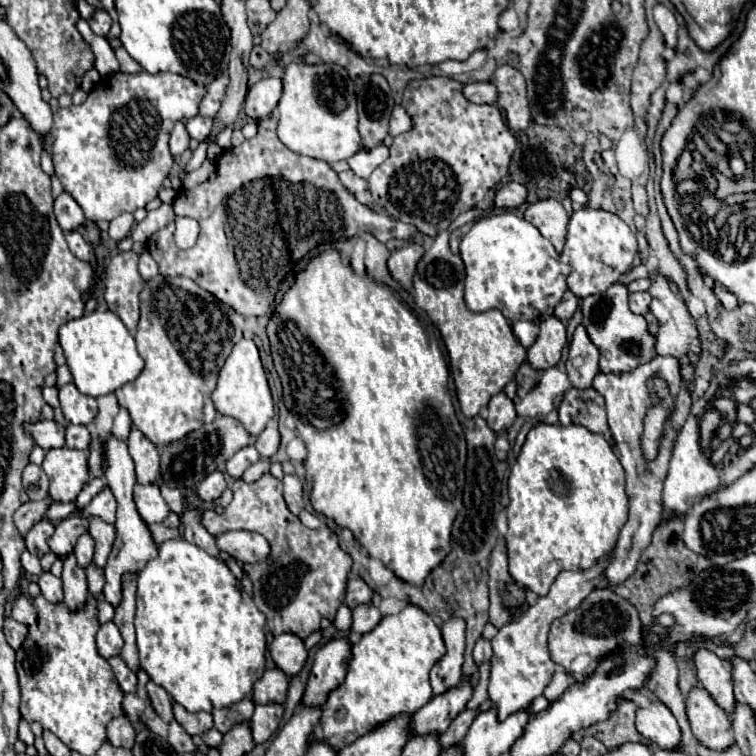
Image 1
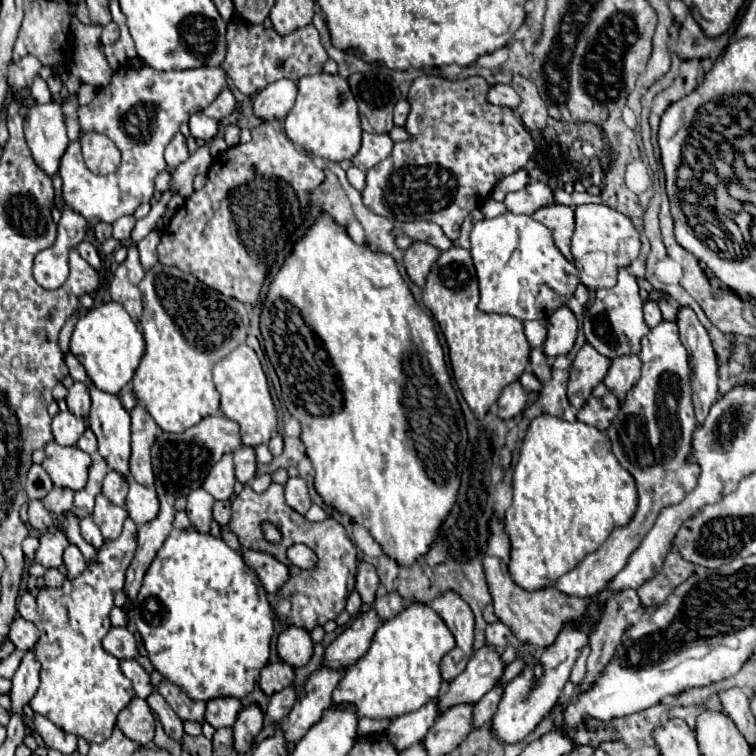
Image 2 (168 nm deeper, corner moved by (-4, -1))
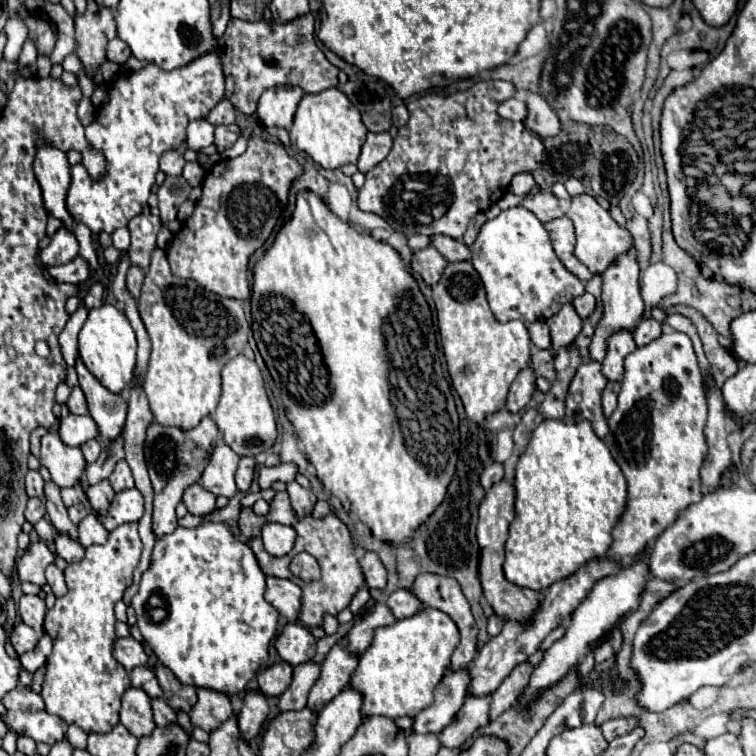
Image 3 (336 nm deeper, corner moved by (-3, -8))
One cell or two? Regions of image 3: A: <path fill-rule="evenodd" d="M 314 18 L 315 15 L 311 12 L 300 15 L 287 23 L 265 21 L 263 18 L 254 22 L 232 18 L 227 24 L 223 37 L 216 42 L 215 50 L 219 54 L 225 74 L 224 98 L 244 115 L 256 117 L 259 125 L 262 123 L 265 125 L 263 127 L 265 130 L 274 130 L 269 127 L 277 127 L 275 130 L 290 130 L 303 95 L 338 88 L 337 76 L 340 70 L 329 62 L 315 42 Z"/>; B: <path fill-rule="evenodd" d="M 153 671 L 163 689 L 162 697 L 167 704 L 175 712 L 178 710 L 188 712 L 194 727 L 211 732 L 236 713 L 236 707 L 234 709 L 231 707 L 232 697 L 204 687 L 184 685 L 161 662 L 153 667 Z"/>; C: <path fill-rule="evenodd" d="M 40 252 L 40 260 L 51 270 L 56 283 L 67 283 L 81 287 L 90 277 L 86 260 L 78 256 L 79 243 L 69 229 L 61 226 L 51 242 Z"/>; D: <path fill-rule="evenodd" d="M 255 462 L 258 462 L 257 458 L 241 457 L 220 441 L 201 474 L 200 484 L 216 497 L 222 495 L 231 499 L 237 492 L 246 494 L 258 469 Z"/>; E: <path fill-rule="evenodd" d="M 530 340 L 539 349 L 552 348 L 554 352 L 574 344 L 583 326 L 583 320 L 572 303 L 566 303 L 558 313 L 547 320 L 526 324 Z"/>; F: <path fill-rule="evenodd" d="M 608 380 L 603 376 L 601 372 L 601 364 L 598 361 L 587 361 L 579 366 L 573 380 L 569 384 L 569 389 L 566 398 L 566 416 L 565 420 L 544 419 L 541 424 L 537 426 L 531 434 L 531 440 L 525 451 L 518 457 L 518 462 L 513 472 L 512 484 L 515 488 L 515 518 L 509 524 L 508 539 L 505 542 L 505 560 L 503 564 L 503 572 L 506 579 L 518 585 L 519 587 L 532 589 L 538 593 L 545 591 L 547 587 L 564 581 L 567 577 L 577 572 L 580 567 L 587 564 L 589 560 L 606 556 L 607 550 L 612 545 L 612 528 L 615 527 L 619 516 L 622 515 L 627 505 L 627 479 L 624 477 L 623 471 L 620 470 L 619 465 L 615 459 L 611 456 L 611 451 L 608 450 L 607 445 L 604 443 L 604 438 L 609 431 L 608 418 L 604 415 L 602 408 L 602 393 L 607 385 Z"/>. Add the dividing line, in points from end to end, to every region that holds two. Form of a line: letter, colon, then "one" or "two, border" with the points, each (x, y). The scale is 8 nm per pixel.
A: two, border (305, 94), (297, 85), (279, 84), (271, 86), (258, 98), (255, 116)
B: two, border (196, 688), (196, 700), (188, 711)
C: two, border (77, 256), (68, 262), (54, 265), (50, 269)
D: two, border (241, 457), (234, 472), (234, 480), (238, 491)
E: two, border (546, 320), (549, 334), (552, 347)
F: two, border (564, 420), (570, 422), (588, 421), (592, 426), (592, 430), (603, 440)

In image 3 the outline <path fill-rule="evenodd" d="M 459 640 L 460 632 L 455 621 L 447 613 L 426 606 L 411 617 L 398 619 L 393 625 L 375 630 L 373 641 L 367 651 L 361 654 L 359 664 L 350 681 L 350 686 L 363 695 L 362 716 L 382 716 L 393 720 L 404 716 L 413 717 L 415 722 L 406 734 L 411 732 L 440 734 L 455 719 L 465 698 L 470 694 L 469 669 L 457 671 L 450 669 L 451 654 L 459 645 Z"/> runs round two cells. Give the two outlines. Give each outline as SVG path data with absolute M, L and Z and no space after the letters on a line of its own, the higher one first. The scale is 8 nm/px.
M426 606L411 617L398 619L393 625L375 630L373 641L367 651L361 654L350 681L350 686L363 695L362 716L382 716L393 720L404 716L414 718L420 711L430 707L434 701L434 689L446 670L450 669L451 654L459 645L459 640L460 632L455 621L447 613Z
M468 668L446 670L441 682L434 689L434 701L414 717L415 722L406 734L417 732L422 734L440 734L459 712L465 698L468 697L471 674Z

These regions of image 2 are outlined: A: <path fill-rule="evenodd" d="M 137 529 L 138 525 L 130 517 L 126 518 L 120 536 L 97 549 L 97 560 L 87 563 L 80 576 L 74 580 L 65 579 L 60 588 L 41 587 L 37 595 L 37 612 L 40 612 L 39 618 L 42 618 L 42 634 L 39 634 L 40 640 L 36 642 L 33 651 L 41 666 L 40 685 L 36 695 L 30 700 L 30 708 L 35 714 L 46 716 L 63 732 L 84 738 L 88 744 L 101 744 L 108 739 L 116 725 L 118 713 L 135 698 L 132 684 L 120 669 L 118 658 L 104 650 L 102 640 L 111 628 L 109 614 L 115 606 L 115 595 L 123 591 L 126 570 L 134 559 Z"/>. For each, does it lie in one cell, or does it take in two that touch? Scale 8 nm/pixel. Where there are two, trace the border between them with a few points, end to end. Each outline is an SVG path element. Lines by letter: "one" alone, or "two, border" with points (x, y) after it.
A: one

